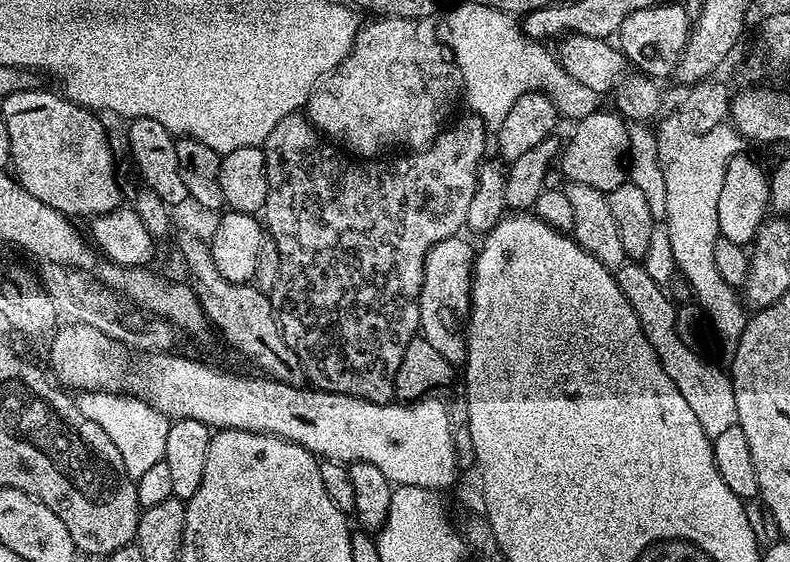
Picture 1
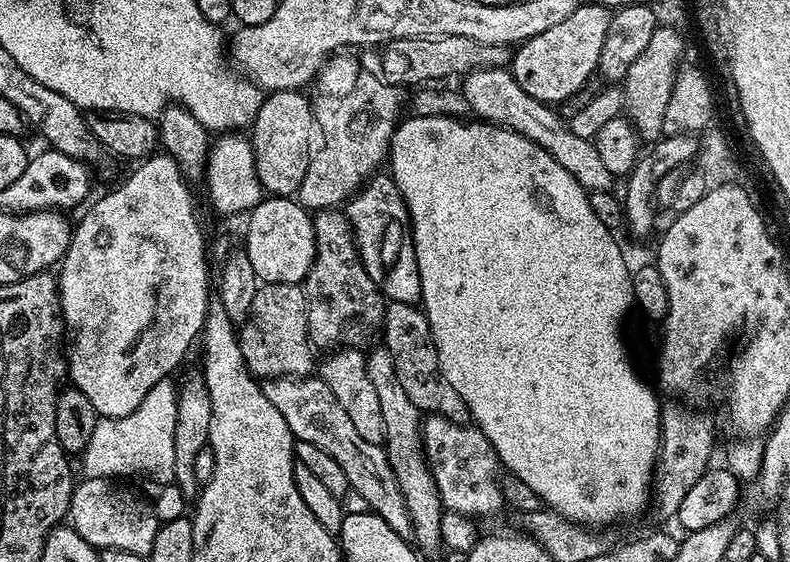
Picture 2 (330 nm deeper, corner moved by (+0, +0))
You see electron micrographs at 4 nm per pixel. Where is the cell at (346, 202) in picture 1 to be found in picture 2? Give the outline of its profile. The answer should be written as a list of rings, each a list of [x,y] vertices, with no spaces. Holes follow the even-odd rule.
[[[321,208],[312,217],[314,238],[316,239],[316,253],[314,262],[308,271],[308,277],[302,282],[304,297],[308,303],[308,338],[317,349],[335,350],[341,346],[352,346],[364,336],[364,331],[372,323],[379,321],[384,315],[386,307],[385,297],[380,295],[380,288],[370,278],[360,260],[360,251],[356,249],[356,235],[347,215],[336,208]]]

